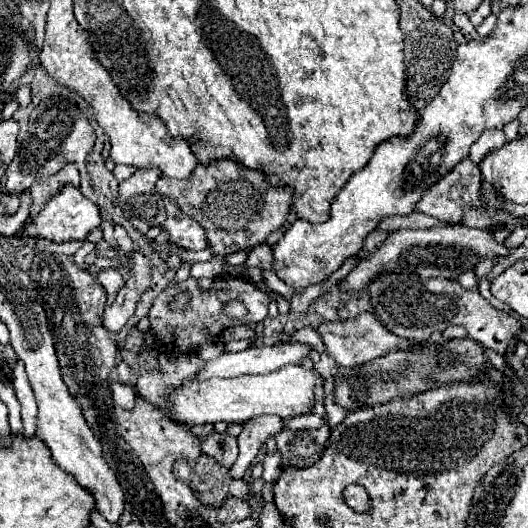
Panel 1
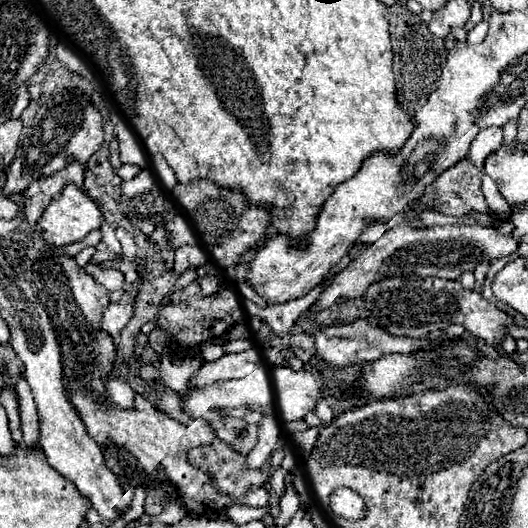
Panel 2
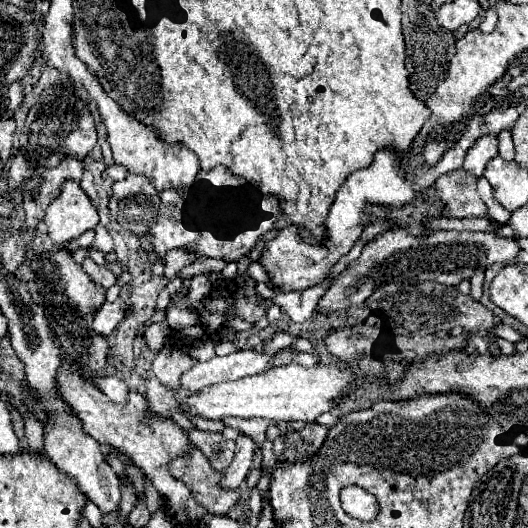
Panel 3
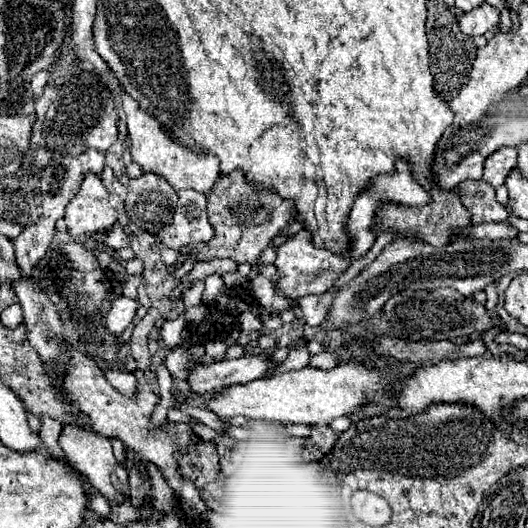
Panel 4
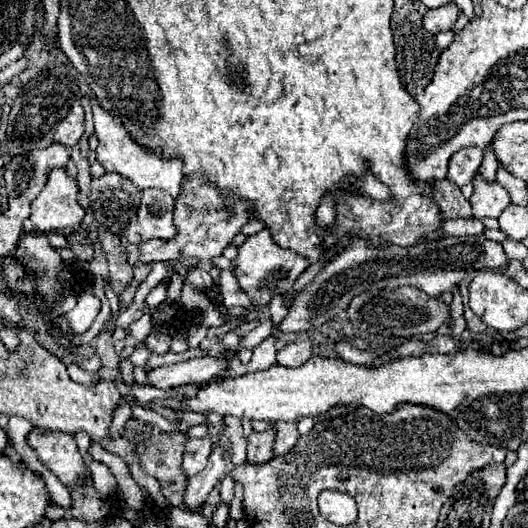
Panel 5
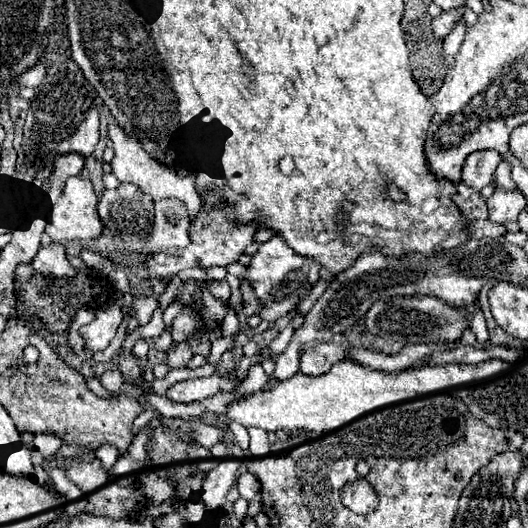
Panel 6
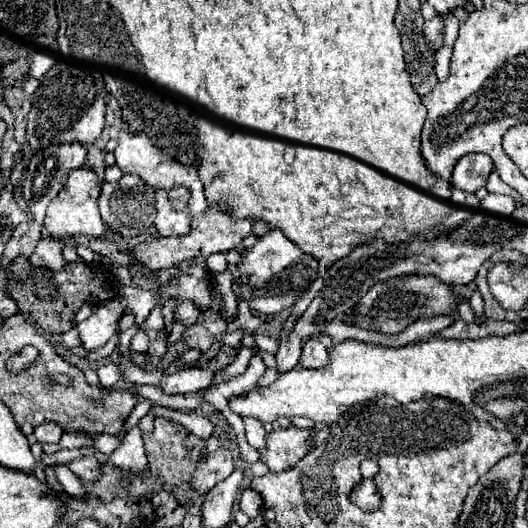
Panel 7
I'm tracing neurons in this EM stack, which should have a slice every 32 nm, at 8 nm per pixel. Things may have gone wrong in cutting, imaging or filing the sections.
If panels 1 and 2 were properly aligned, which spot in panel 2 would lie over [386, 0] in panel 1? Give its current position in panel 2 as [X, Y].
[374, 10]

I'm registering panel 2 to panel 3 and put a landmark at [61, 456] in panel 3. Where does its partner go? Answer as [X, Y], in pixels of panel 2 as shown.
[59, 460]

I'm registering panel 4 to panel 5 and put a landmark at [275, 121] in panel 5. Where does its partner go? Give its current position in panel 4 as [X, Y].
[309, 124]

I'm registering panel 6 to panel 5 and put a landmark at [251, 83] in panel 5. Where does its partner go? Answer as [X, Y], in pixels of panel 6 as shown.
[264, 89]

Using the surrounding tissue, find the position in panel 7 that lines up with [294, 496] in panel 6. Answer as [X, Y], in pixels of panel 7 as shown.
[298, 508]

